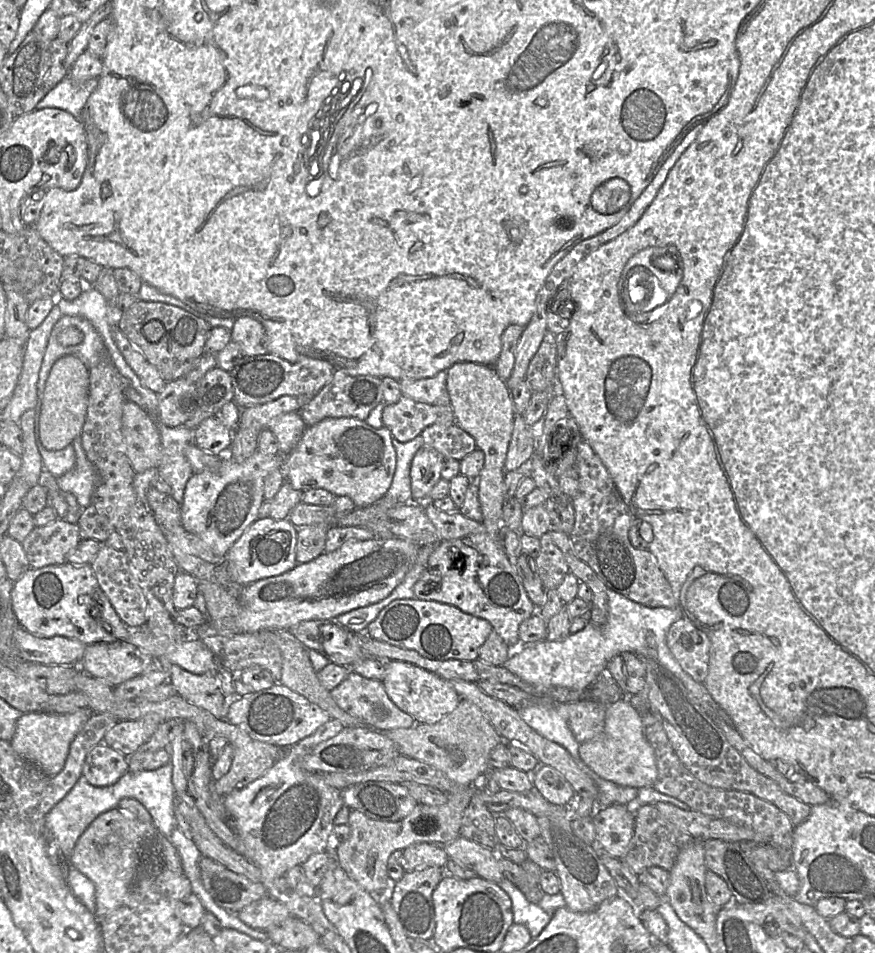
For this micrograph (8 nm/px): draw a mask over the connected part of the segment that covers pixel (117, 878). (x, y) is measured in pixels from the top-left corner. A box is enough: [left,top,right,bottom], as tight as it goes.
[69,806,183,920]

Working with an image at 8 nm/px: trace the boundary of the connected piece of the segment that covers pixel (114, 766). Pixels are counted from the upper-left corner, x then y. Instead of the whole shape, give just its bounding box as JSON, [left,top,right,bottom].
[82,742,127,787]

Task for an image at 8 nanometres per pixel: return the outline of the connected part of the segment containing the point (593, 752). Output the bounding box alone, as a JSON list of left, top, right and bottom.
[579,698,657,787]

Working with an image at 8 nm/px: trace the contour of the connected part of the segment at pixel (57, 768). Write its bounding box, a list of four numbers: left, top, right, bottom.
[10,708,94,777]

